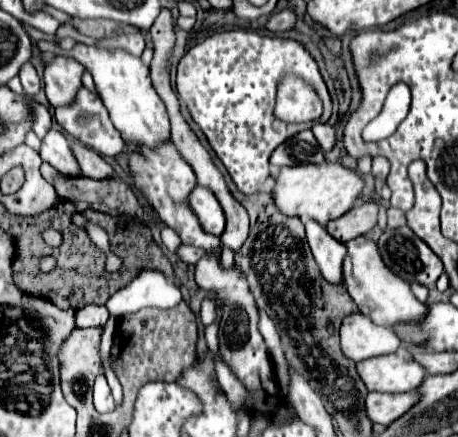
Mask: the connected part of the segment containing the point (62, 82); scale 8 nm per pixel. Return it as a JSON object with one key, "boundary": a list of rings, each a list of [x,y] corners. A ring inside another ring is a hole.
{"boundary":[[[53,57],[43,73],[43,89],[47,97],[53,97],[53,107],[73,103],[77,89],[81,87],[83,65],[73,57]]]}

